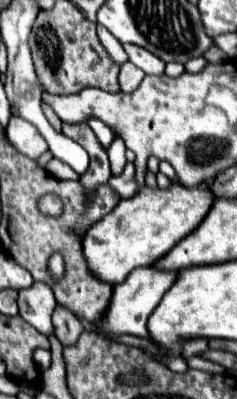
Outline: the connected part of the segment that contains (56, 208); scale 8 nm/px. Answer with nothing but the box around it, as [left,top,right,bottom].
[38,195,63,217]

